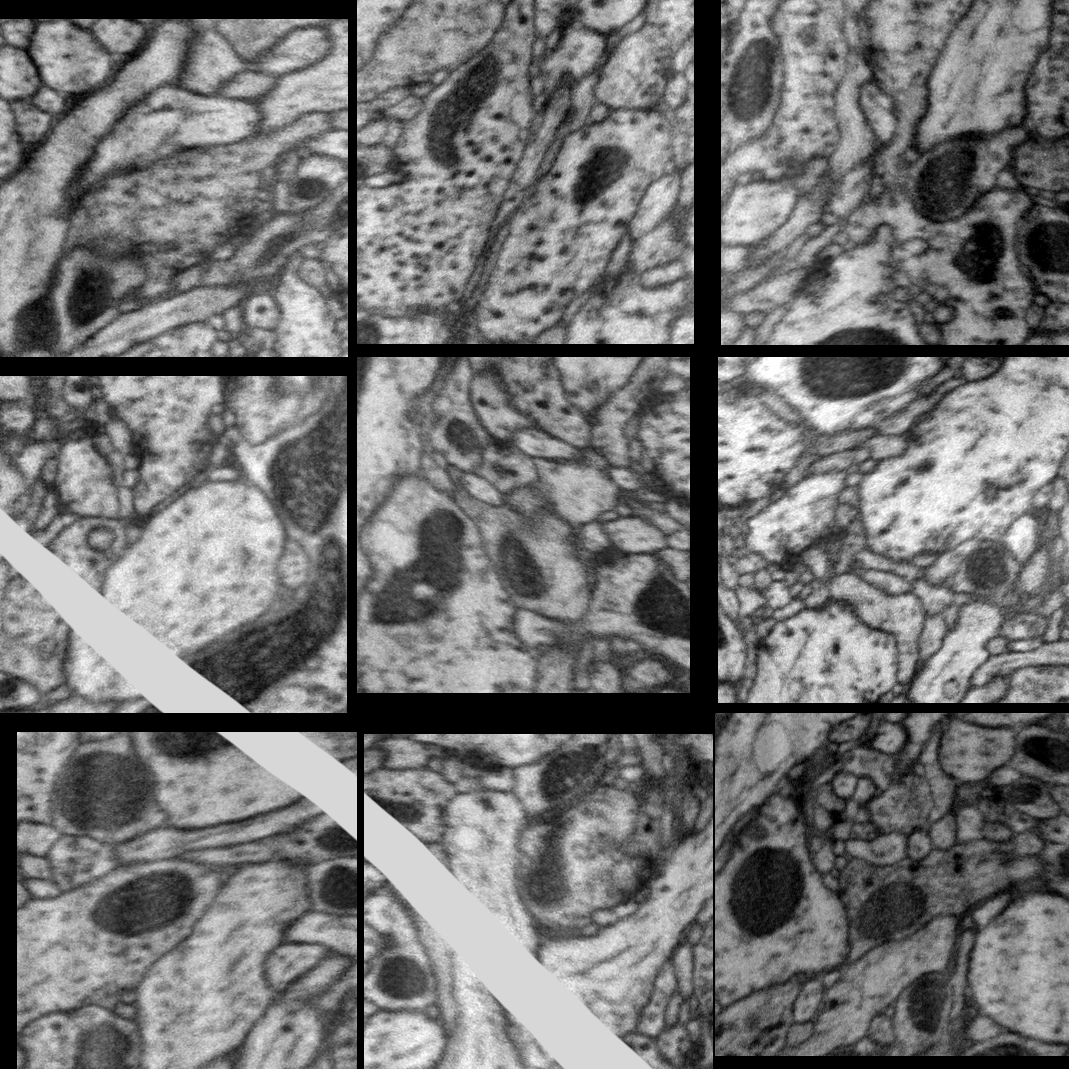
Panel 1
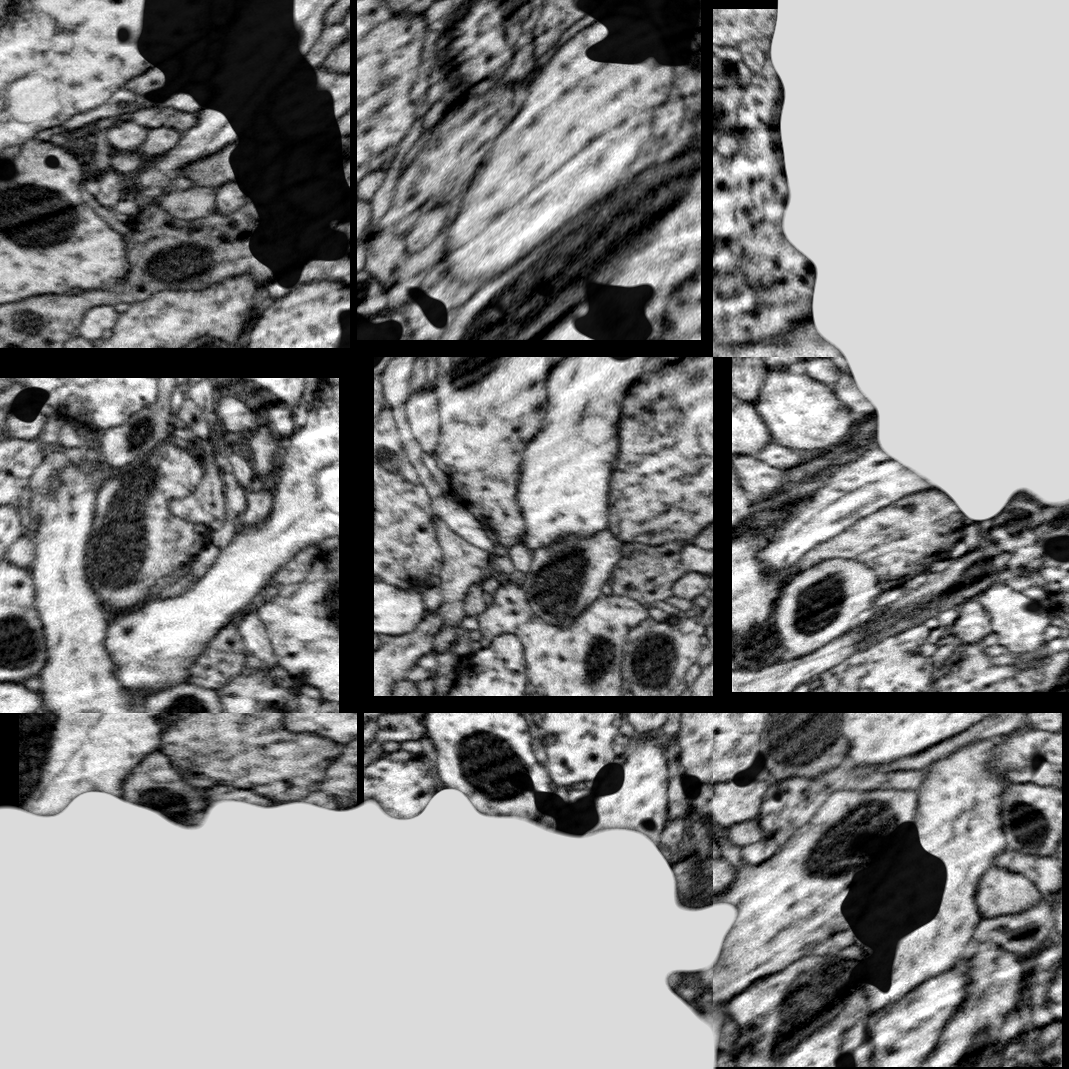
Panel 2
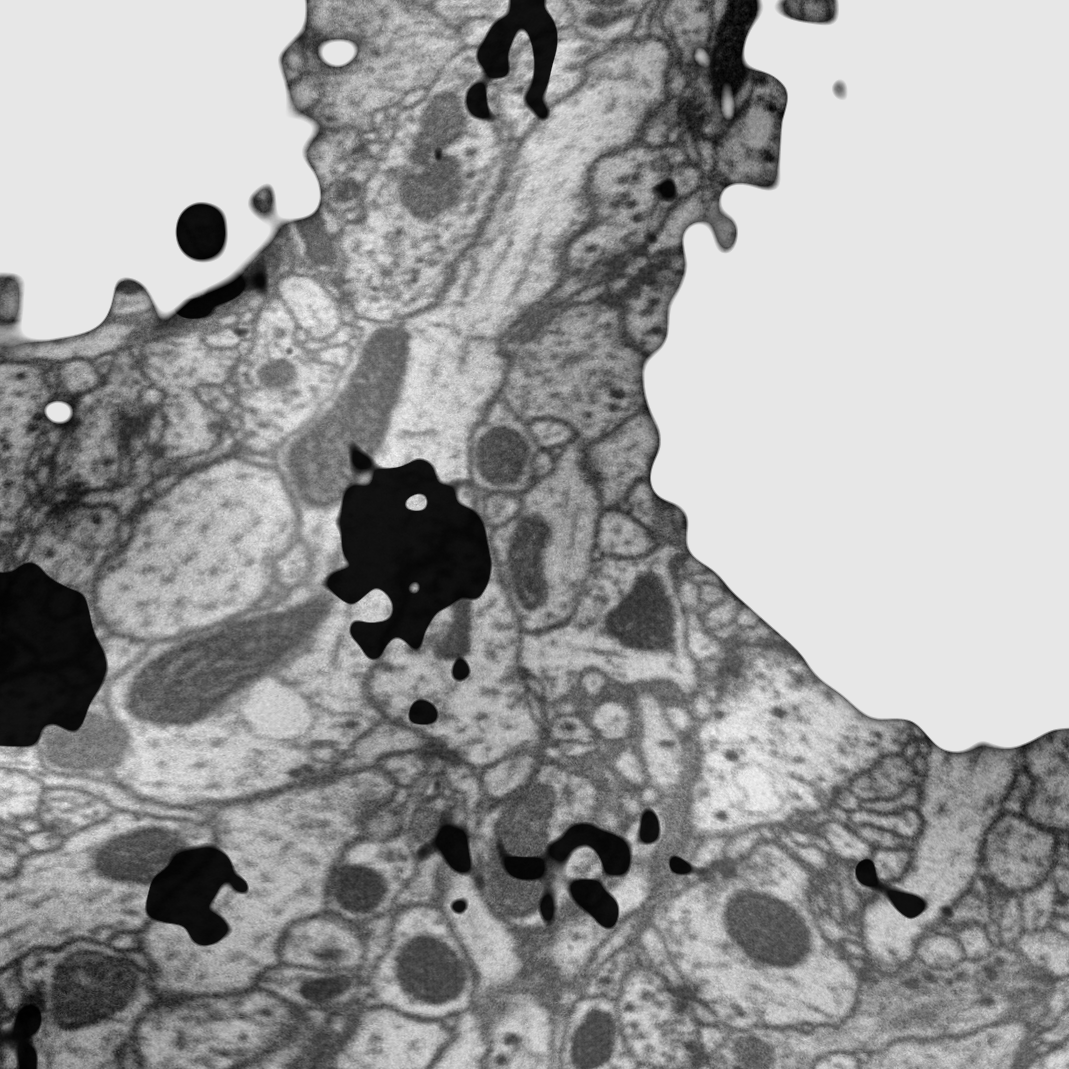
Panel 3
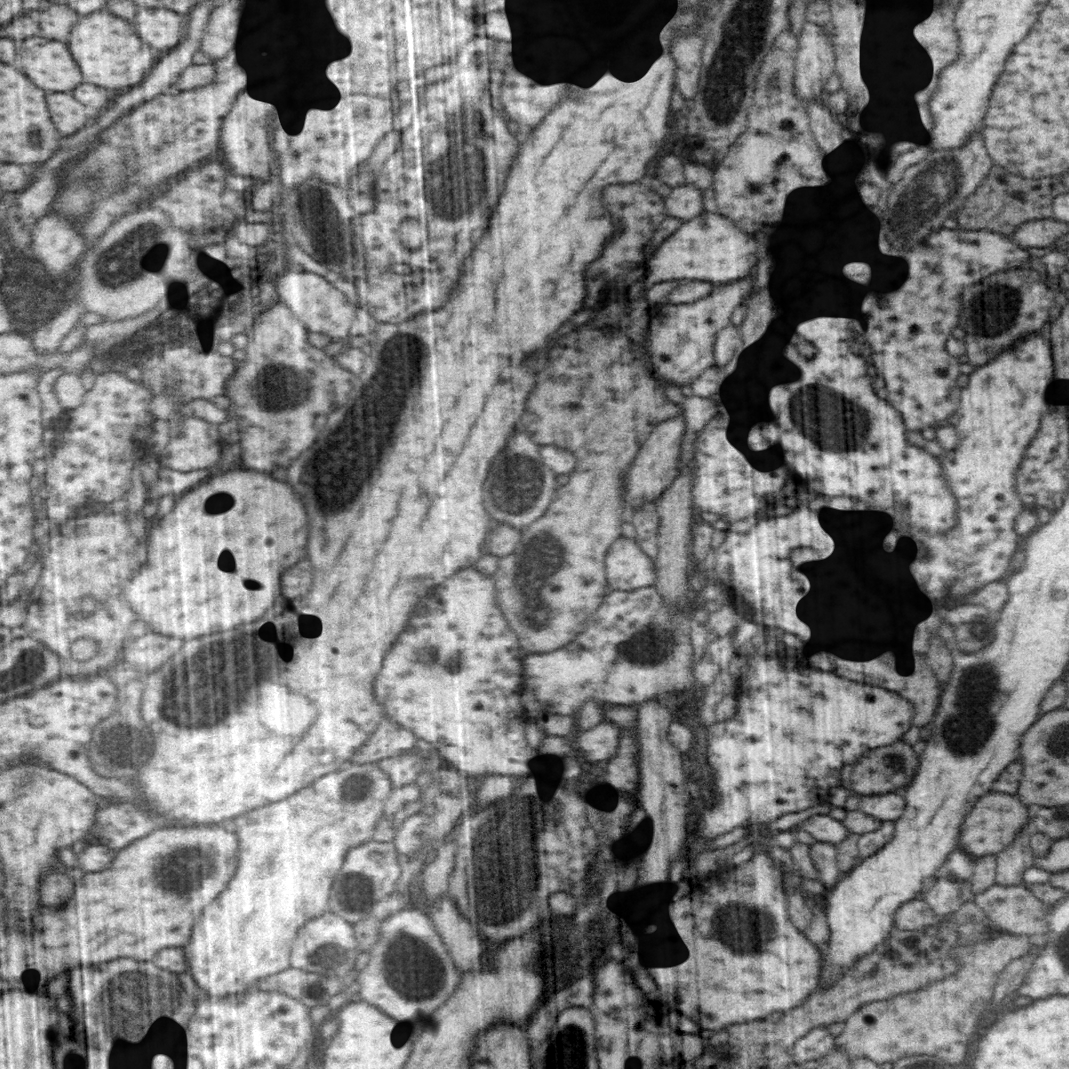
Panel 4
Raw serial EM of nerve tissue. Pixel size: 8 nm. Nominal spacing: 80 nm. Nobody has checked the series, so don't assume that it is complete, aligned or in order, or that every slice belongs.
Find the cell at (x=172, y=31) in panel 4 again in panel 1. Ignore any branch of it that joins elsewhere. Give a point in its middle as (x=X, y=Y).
(x=119, y=35)

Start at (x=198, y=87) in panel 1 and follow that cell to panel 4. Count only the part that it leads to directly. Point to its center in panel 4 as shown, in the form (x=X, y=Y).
(x=225, y=28)

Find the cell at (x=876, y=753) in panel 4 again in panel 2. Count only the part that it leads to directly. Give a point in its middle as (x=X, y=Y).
(x=156, y=79)

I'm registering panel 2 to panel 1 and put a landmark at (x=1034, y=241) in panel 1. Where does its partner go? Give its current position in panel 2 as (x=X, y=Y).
(x=639, y=655)

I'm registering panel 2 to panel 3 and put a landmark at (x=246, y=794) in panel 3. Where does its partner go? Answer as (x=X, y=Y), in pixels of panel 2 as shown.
(x=935, y=749)

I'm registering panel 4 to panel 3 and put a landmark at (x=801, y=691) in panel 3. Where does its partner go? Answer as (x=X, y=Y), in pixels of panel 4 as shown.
(x=808, y=700)

